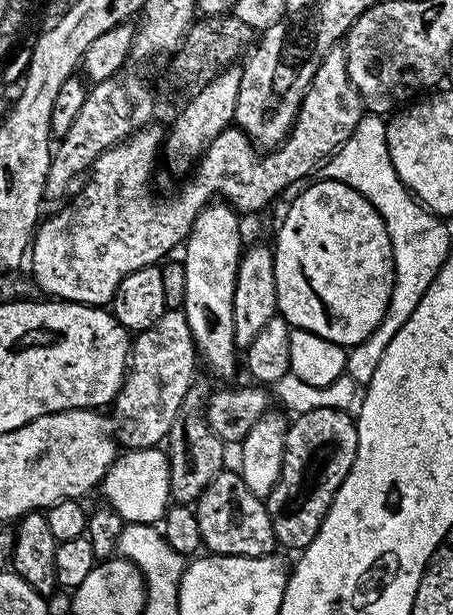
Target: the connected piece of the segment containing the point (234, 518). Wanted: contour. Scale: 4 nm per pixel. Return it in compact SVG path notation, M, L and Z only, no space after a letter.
M223 468L210 480L193 506L193 511L196 523L200 523L203 546L211 554L258 557L275 552L272 519L266 510L265 500L253 494L245 486L241 474L233 468Z

